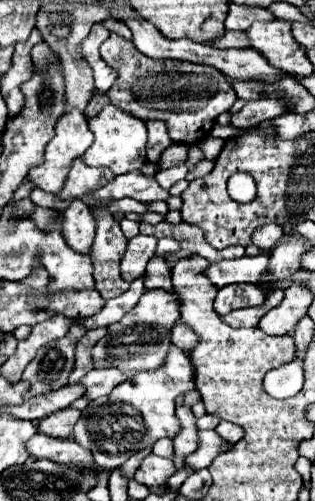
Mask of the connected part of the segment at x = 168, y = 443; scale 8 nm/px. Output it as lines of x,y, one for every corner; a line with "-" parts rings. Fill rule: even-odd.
163,438
153,445
152,452
158,456
173,459
173,443
169,438

